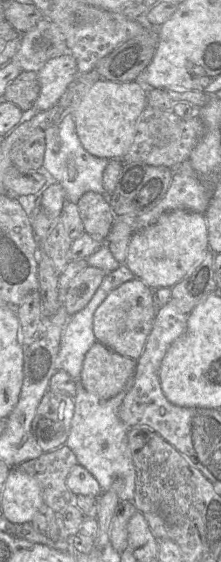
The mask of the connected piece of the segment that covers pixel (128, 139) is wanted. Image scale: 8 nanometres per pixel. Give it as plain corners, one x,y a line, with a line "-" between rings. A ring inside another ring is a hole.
100,79
89,89
72,112
78,138
89,154
108,160
122,160
134,141
138,119
147,106
146,91
136,81
105,79

